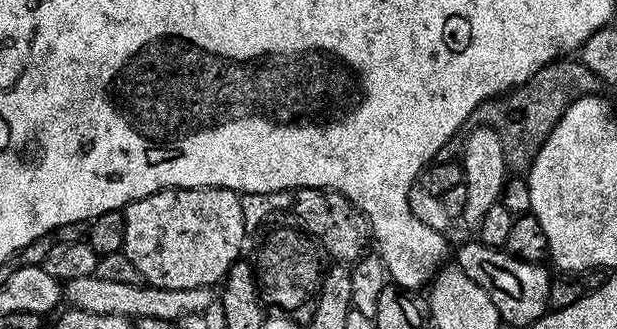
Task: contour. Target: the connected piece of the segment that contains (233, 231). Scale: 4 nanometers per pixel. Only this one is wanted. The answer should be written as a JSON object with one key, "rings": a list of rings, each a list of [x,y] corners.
{"rings":[[[172,188],[166,192],[153,194],[144,200],[135,200],[127,205],[123,212],[125,218],[125,246],[122,253],[128,256],[129,261],[133,262],[133,266],[143,276],[144,281],[153,288],[160,288],[161,290],[197,290],[198,288],[215,288],[222,285],[231,267],[240,263],[242,256],[239,255],[243,252],[243,243],[249,240],[240,197],[240,193],[231,192],[228,188]]]}

